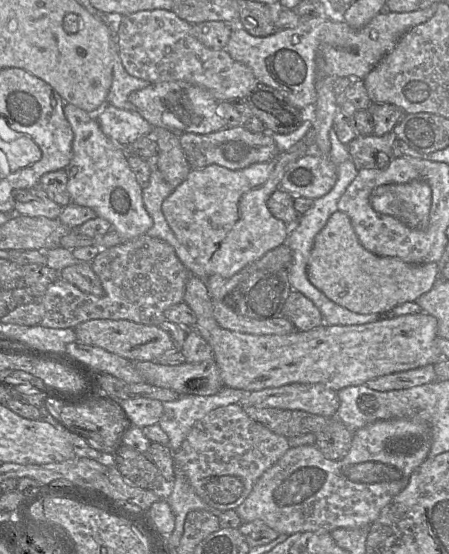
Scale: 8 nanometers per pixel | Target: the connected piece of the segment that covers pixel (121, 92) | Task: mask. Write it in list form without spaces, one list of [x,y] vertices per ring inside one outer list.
[[[115,19],[111,23],[111,53],[113,56],[113,79],[107,95],[107,103],[118,109],[136,111],[129,101],[129,95],[150,83],[127,73],[118,54],[117,36],[115,35]]]

